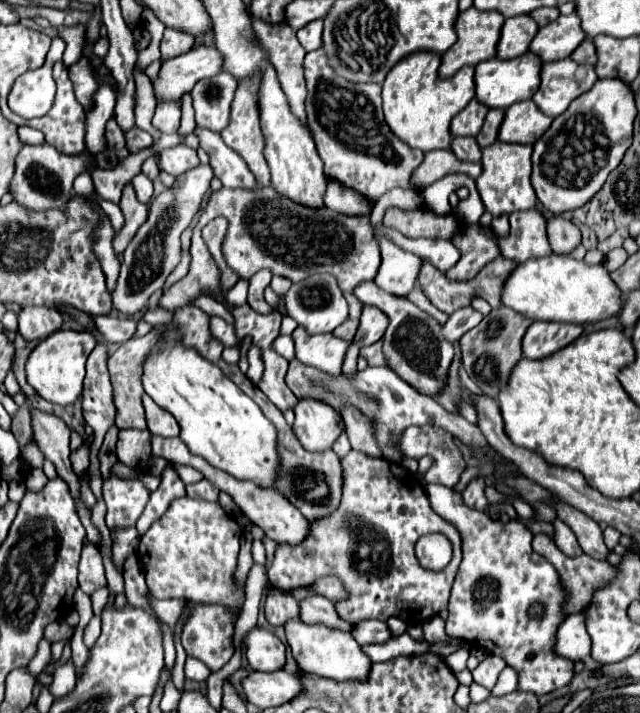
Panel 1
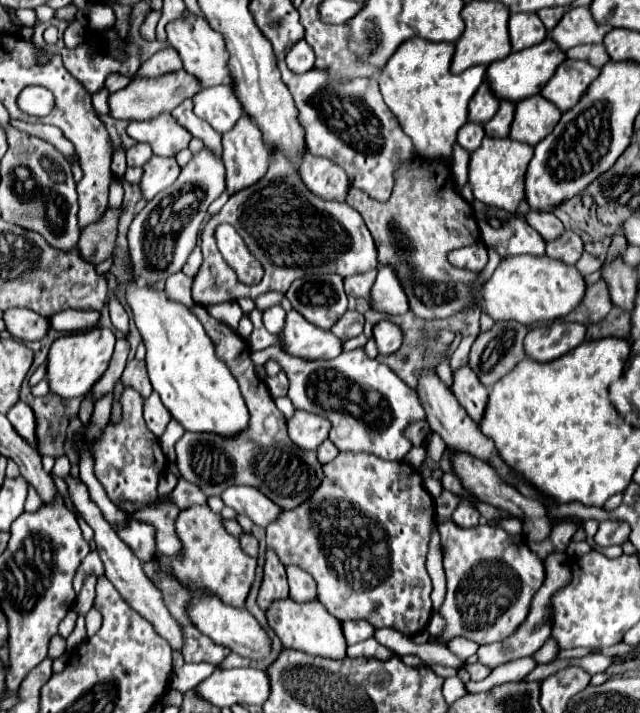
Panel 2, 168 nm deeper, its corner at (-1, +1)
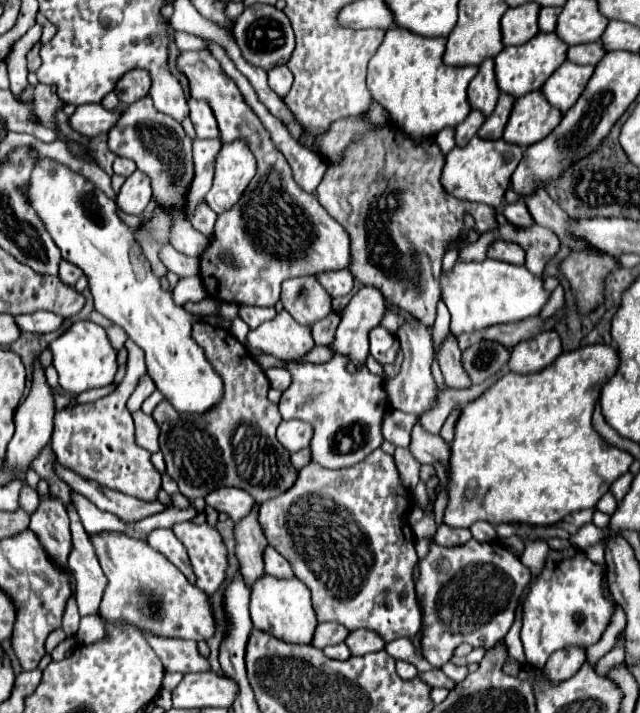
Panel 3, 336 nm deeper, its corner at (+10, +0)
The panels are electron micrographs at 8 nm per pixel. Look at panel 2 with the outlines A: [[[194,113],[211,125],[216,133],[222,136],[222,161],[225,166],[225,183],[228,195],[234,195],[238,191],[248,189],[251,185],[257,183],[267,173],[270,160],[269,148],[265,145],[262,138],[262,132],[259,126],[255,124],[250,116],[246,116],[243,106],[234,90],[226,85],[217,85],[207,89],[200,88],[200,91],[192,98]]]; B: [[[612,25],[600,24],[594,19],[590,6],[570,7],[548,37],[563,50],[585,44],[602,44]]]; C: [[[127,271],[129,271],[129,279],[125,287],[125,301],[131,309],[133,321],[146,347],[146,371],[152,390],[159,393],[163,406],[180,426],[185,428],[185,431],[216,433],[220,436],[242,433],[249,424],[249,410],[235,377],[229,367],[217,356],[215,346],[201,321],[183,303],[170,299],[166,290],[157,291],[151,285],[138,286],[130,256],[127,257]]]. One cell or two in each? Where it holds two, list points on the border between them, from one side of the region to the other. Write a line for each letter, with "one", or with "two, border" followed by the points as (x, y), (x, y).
A: two, border (244, 112), (234, 125), (222, 136)
B: one
C: one

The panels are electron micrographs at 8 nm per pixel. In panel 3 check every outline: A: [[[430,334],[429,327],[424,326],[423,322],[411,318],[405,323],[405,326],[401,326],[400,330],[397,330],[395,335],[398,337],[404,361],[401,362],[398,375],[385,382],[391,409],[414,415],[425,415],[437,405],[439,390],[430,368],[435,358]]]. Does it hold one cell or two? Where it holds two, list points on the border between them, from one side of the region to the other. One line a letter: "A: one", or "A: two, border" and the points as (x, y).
A: one

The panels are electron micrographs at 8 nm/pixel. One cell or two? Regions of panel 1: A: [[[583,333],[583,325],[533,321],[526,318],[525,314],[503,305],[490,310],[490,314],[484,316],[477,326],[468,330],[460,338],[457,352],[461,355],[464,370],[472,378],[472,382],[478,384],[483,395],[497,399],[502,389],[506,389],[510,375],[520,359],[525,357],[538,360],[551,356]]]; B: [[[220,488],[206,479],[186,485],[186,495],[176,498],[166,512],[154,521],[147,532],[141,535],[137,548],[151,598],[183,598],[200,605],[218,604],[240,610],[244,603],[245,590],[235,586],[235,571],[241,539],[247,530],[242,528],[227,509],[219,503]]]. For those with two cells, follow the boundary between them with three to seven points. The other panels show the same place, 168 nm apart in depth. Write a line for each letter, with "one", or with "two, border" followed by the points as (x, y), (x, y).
A: two, border (533, 321), (523, 333), (521, 340), (523, 356)
B: two, border (186, 495), (202, 498), (218, 502)

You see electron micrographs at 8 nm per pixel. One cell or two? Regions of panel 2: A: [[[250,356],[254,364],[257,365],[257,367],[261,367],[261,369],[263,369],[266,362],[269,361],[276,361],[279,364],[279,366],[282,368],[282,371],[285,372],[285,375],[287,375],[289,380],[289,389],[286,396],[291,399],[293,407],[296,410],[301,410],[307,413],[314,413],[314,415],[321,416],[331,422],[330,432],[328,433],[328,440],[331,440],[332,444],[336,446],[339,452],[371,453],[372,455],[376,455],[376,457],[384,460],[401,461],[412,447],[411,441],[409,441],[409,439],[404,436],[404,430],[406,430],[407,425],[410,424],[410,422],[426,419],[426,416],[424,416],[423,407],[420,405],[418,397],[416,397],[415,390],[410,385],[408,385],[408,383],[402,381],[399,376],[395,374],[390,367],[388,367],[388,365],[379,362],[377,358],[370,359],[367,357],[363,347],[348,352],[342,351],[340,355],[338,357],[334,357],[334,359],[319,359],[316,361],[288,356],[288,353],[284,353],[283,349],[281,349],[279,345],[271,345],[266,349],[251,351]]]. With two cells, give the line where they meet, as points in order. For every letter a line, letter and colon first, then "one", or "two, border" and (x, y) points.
A: one

